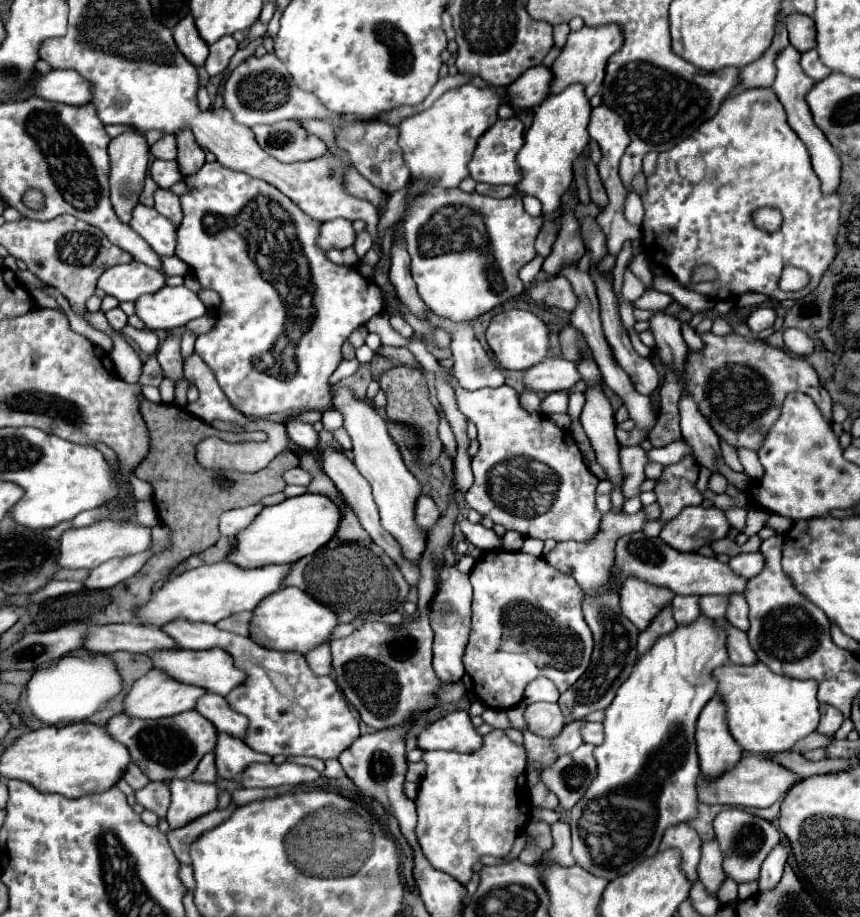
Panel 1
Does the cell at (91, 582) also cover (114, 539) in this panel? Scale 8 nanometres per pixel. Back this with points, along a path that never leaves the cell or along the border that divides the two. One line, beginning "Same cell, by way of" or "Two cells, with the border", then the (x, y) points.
Two cells, with the border (90, 570), (99, 567), (99, 565), (107, 561), (143, 554), (143, 551), (151, 549)

